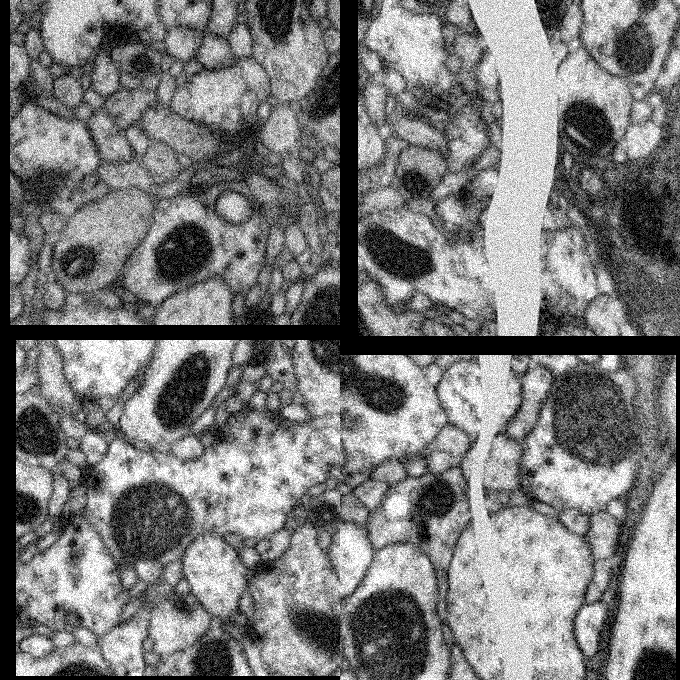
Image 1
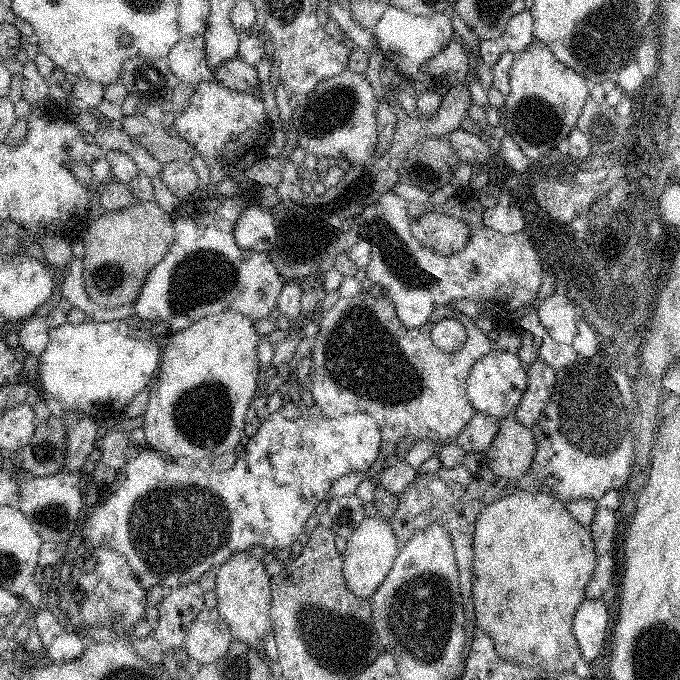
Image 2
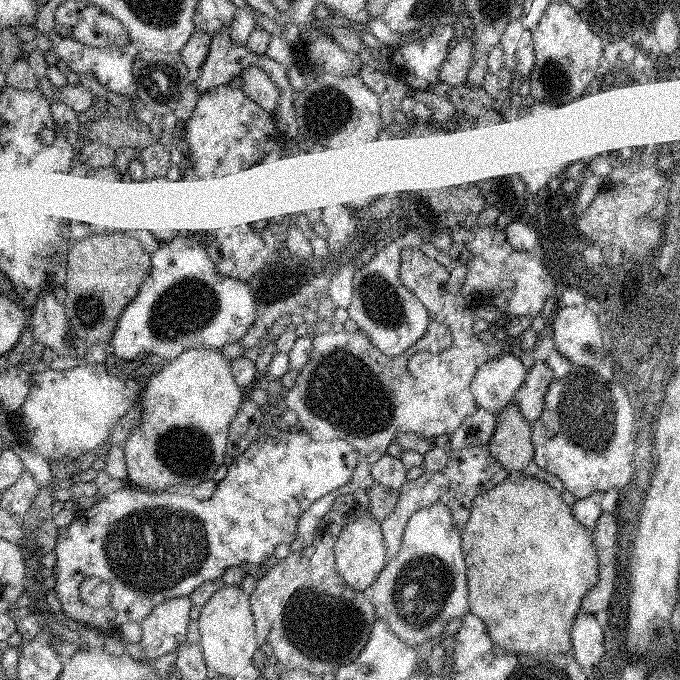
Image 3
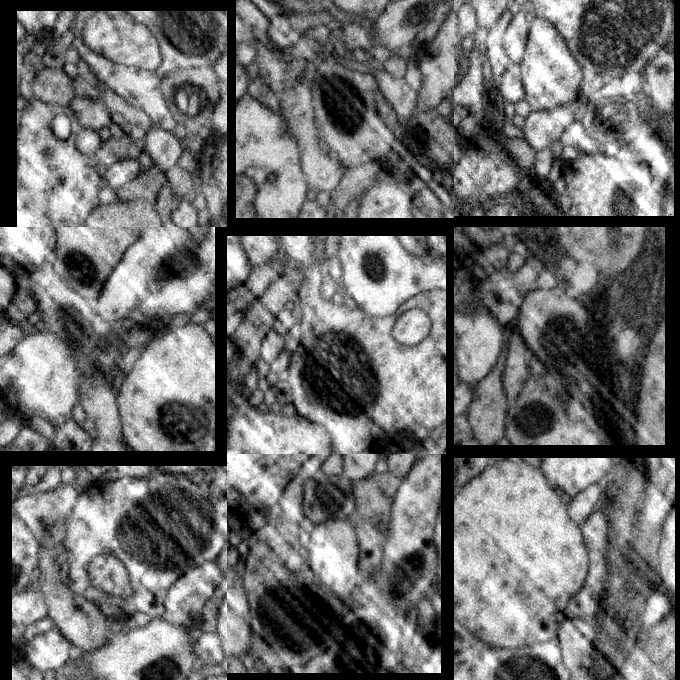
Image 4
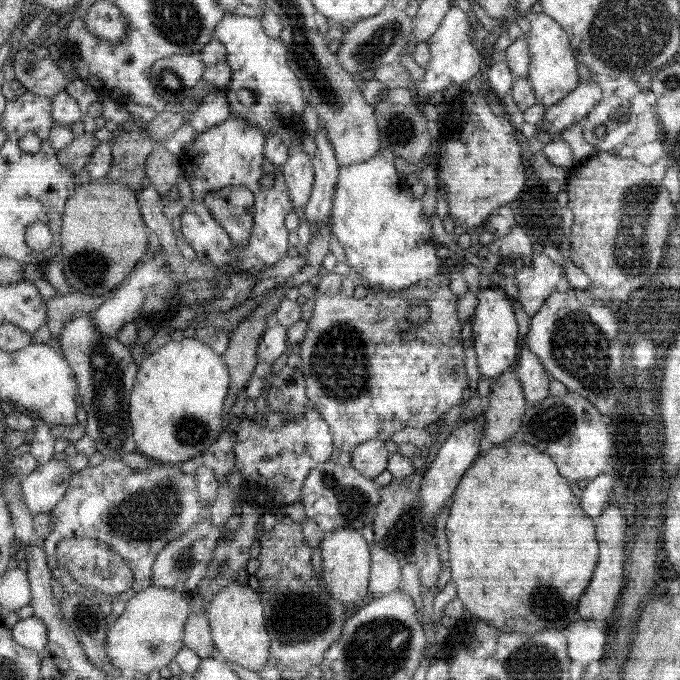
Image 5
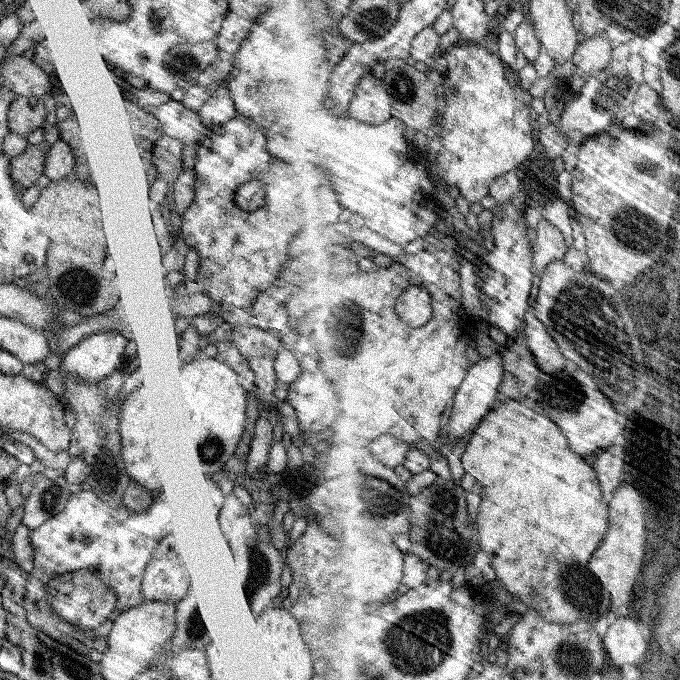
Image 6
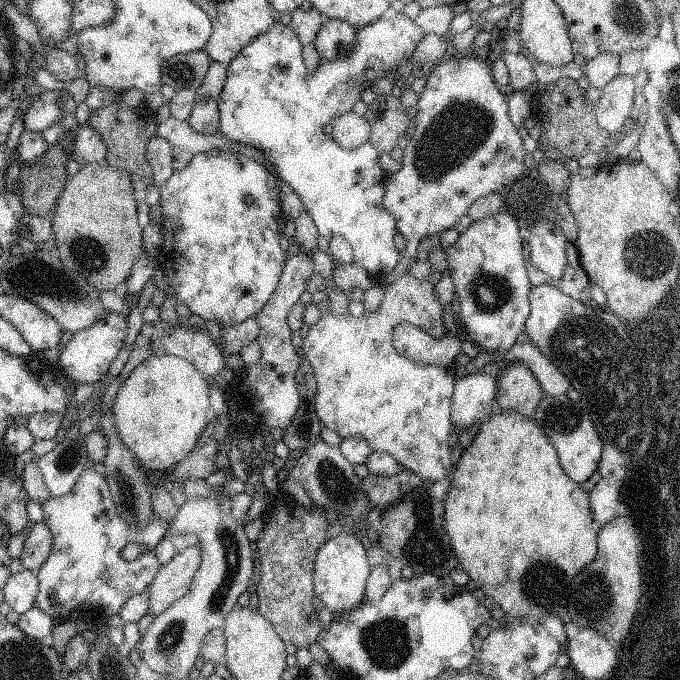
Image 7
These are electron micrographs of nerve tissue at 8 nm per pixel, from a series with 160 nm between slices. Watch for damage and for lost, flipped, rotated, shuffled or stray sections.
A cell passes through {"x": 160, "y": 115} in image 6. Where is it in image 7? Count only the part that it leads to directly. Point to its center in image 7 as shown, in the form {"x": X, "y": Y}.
{"x": 177, "y": 132}

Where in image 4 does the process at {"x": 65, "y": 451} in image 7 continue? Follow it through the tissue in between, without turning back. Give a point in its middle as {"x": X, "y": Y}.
{"x": 42, "y": 511}

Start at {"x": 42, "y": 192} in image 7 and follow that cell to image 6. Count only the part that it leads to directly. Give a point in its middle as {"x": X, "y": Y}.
{"x": 26, "y": 169}

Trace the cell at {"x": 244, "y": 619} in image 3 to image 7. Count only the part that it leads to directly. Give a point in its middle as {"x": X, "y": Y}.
{"x": 257, "y": 654}

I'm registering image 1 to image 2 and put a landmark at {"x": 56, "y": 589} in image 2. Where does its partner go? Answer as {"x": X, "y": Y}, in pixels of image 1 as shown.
{"x": 24, "y": 581}

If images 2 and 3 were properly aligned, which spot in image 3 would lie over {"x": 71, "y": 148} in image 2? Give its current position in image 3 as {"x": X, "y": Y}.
{"x": 49, "y": 137}

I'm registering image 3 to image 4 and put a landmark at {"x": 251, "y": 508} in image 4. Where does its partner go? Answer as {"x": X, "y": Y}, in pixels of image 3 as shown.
{"x": 258, "y": 540}

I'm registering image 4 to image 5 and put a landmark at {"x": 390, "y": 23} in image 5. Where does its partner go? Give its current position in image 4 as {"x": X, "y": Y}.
{"x": 399, "y": 14}

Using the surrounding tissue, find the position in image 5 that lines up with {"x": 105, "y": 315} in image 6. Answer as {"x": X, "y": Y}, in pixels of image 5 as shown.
{"x": 112, "y": 289}

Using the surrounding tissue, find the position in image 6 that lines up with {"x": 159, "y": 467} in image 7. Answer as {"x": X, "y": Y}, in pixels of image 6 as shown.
{"x": 152, "y": 493}

